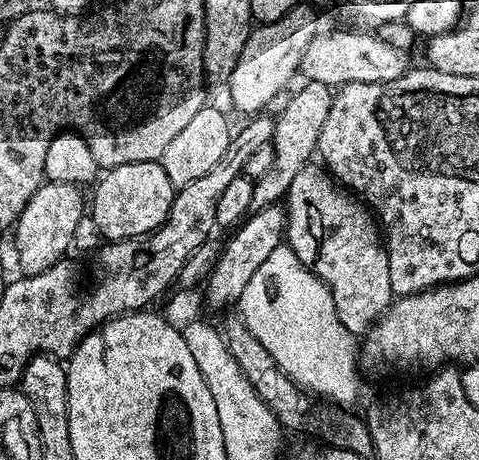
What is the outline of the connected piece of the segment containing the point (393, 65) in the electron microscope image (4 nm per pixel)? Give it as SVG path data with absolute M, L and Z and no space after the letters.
M332 30L329 34L317 33L315 38L310 40L310 44L304 53L304 59L300 62L300 70L303 77L310 82L326 84L329 88L339 88L346 84L382 84L386 80L398 80L410 68L408 62L409 55L403 50L394 48L379 33L368 32L363 34L360 30Z

